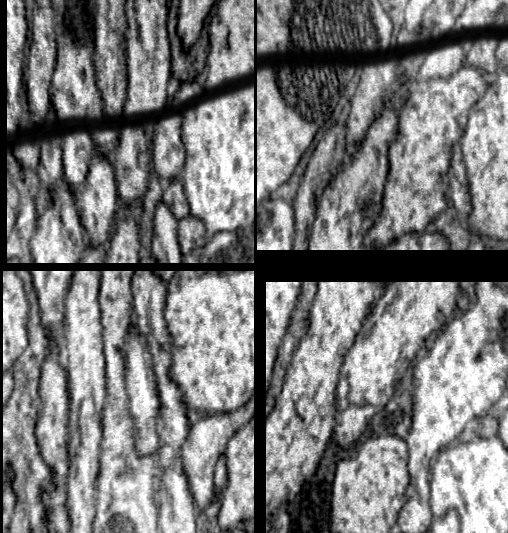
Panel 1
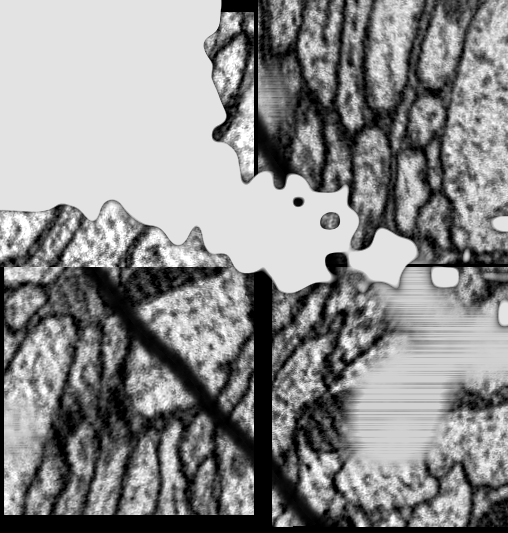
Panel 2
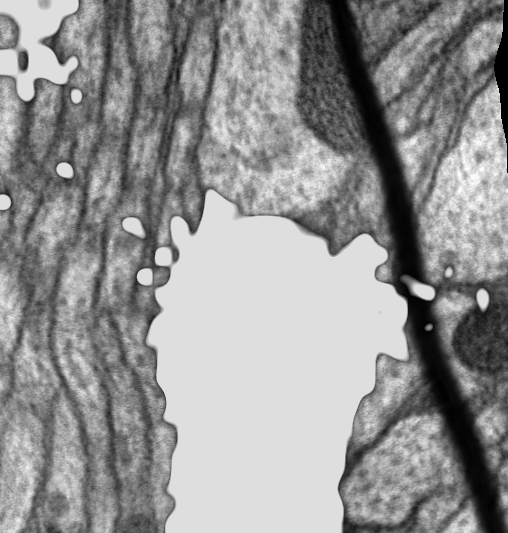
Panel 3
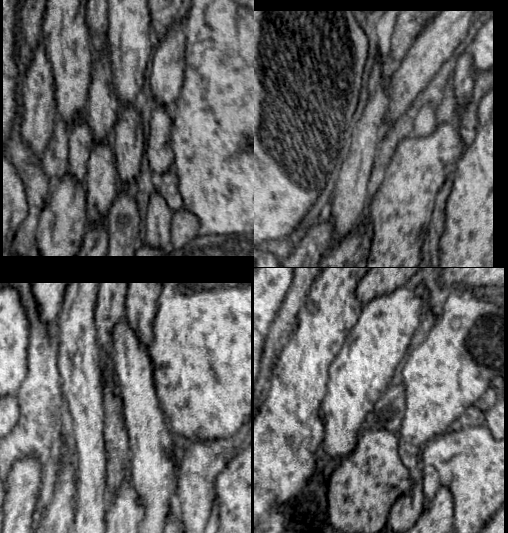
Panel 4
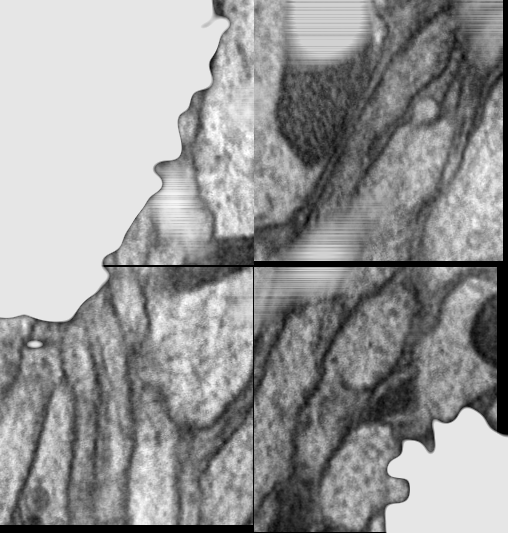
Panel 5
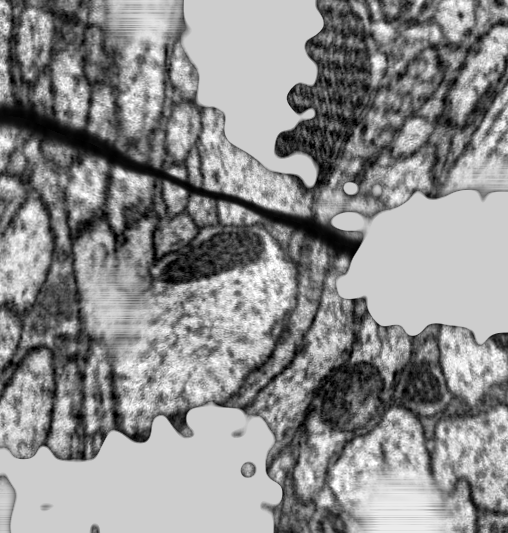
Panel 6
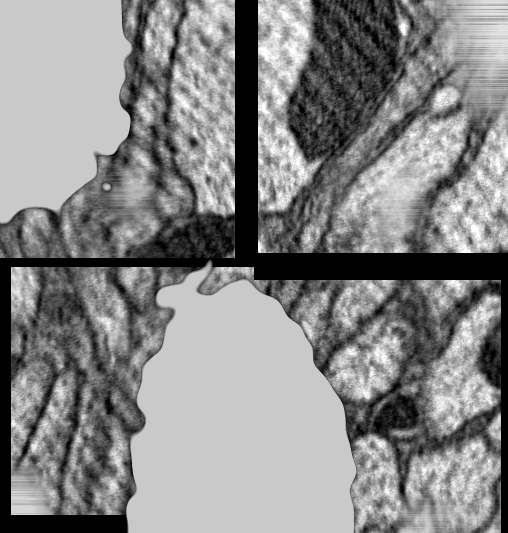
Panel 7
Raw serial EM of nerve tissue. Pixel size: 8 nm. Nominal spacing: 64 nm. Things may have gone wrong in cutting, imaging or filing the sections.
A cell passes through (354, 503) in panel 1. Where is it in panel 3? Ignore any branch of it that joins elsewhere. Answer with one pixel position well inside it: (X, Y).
(402, 469)

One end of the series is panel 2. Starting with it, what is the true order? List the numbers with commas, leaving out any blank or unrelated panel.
2, 6, 7, 5, 3, 4, 1

